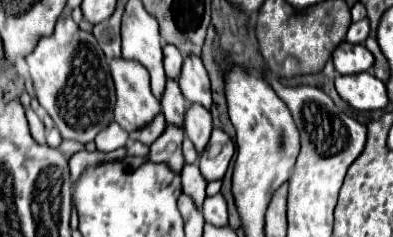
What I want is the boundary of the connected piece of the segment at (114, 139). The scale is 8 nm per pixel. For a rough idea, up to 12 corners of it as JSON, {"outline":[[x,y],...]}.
{"outline":[[111,122],[97,134],[99,152],[113,152],[123,148],[129,134]]}

